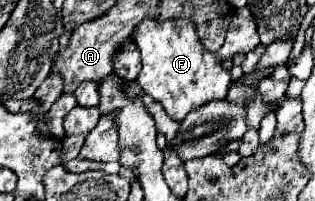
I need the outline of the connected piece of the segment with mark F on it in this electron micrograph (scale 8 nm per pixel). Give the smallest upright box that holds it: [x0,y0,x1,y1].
[133,19,231,121]

